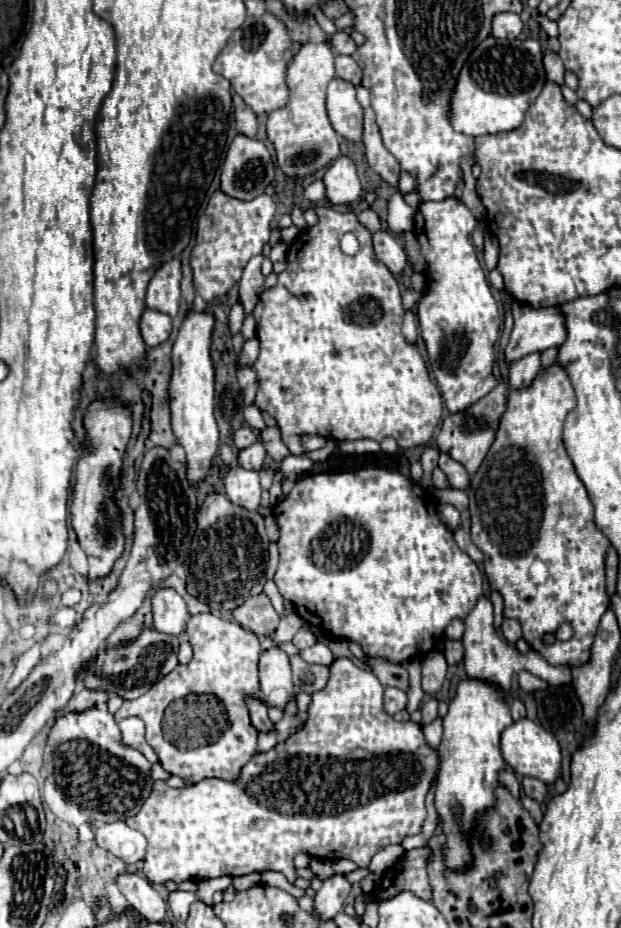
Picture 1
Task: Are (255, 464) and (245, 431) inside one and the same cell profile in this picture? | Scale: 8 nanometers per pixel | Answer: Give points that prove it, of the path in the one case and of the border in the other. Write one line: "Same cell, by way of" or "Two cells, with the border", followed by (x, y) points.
Two cells, with the border (237, 452), (243, 450), (244, 448), (248, 448), (248, 446), (251, 446), (252, 444), (255, 444), (256, 442), (260, 441)

